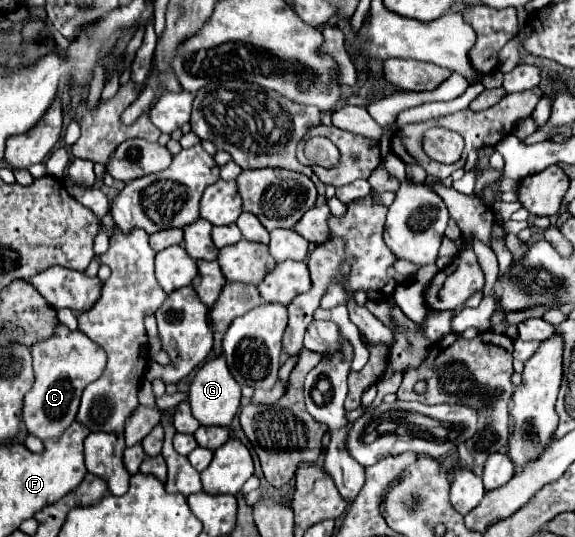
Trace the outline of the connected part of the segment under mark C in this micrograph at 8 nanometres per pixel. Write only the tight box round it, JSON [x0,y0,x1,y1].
[22,321,106,441]

